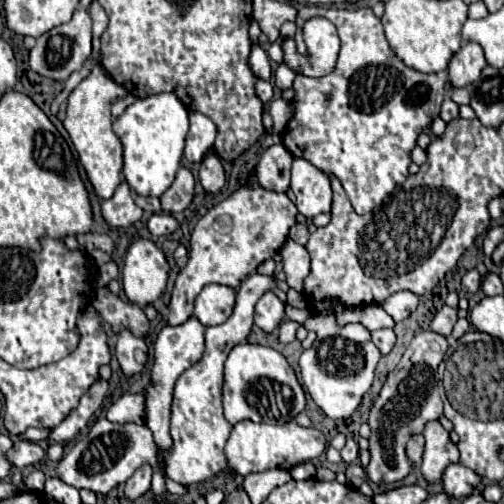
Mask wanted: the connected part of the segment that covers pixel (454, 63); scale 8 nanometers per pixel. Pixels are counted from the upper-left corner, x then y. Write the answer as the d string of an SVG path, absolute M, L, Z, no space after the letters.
M465 42L461 50L451 58L449 64L449 84L451 86L469 86L477 76L481 76L483 68L487 66L485 52L481 52L479 44Z

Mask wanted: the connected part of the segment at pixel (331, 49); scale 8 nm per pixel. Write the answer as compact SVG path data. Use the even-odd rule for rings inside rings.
M315 16L307 20L305 34L307 34L309 56L301 56L295 44L291 44L289 38L283 38L281 40L285 54L283 64L289 66L295 74L301 72L301 76L313 76L313 78L327 76L335 68L339 56L339 36L335 26L327 18Z

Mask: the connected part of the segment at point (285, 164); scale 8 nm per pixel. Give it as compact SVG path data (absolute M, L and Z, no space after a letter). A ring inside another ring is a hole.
M279 144L279 146L269 146L255 172L257 172L257 182L261 188L271 190L271 192L287 192L289 190L289 170L291 170L291 152Z

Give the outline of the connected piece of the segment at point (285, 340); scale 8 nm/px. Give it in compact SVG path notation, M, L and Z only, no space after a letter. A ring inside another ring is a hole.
M287 320L287 322L281 326L279 342L281 342L281 344L289 344L289 342L293 342L293 340L295 340L295 330L297 330L297 328L299 328L299 324L297 324L297 322Z

